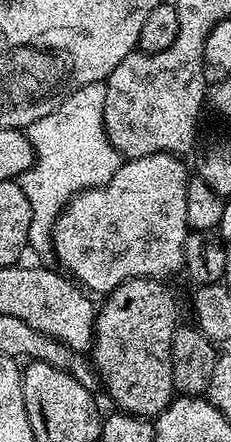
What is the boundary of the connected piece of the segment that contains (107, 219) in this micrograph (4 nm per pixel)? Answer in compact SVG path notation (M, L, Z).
M170 152L150 154L137 160L125 159L110 182L100 188L78 192L65 204L52 228L52 252L89 293L107 294L127 280L143 276L168 278L164 276L183 269L184 243L190 231L186 218L186 190L190 173L180 160L183 159L179 155Z

